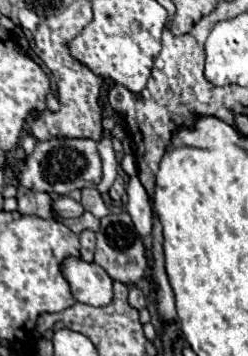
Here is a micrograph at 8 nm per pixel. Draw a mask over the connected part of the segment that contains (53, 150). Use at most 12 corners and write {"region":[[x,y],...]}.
{"region":[[39,141],[17,177],[51,197],[97,187],[97,143]]}

